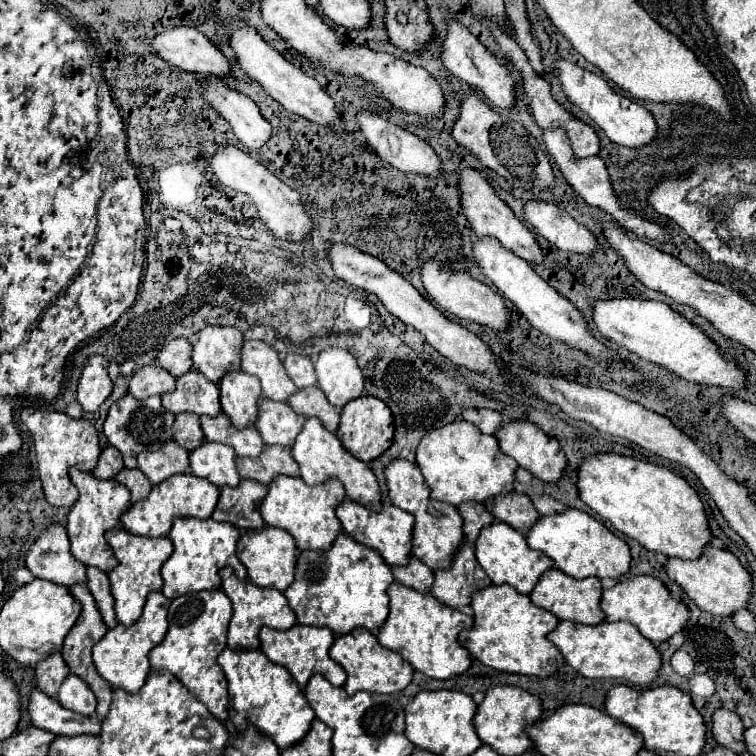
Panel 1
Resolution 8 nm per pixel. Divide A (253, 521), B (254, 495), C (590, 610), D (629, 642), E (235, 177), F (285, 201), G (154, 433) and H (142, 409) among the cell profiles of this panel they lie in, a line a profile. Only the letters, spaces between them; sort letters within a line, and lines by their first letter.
A B
C
D
E F
G H

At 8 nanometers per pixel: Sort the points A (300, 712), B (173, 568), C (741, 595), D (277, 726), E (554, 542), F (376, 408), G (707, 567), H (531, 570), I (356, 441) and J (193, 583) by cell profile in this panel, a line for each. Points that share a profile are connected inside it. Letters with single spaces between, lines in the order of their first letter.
A D
B J
C G
E
F I
H

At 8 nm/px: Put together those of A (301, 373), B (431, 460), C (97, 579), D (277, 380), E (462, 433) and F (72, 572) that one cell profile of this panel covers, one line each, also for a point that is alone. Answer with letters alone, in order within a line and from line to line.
A
B E
C
D
F

